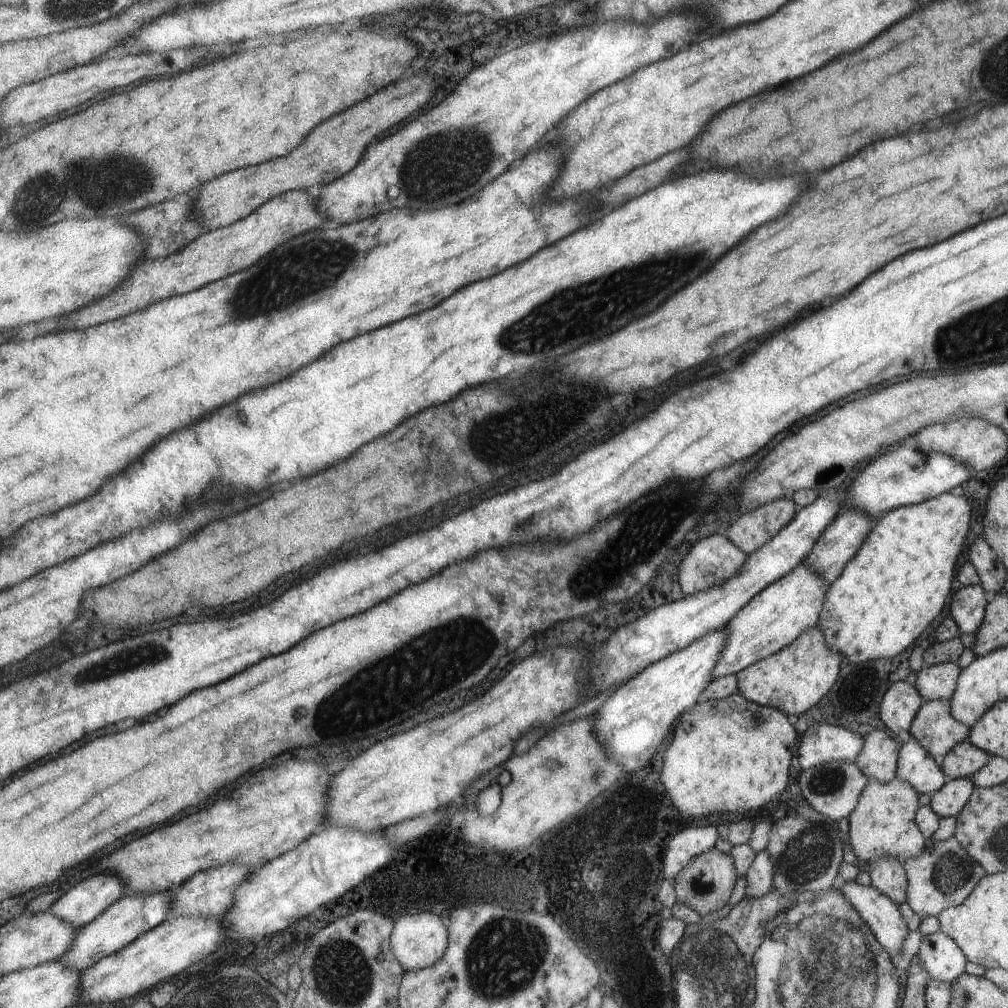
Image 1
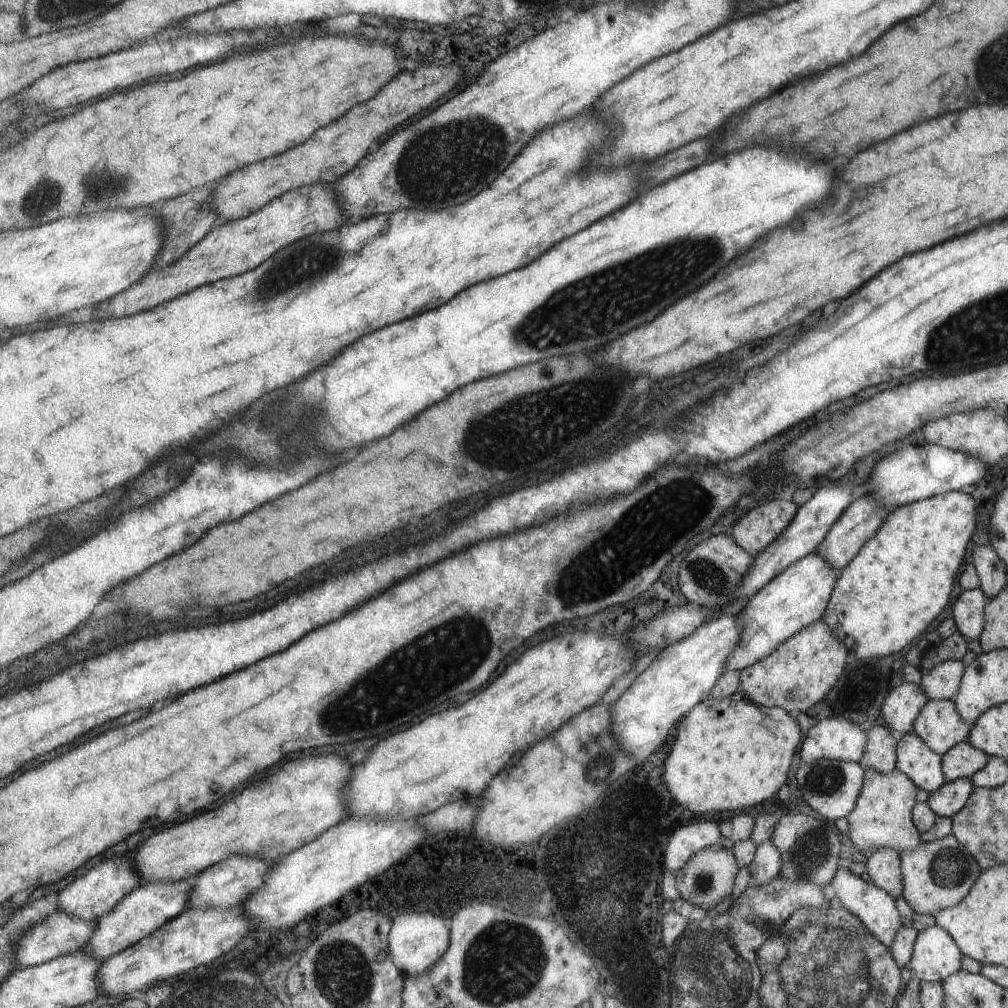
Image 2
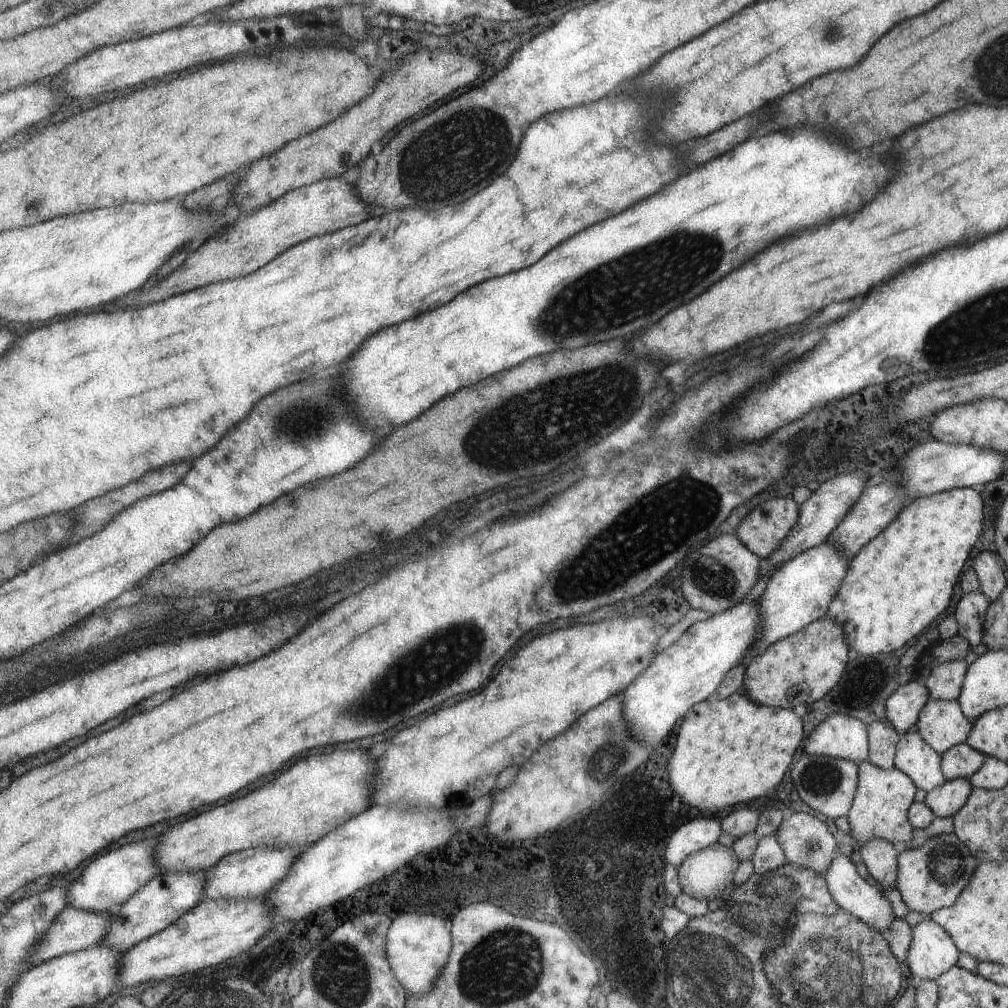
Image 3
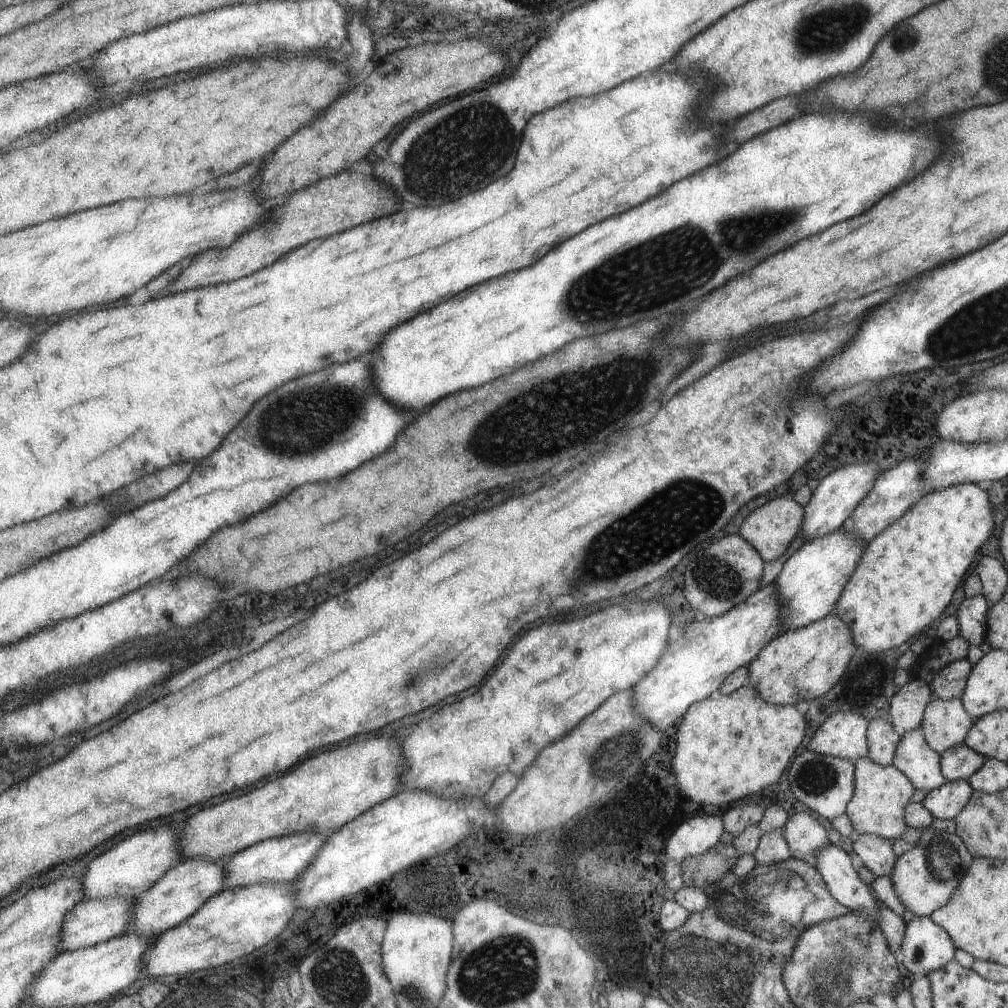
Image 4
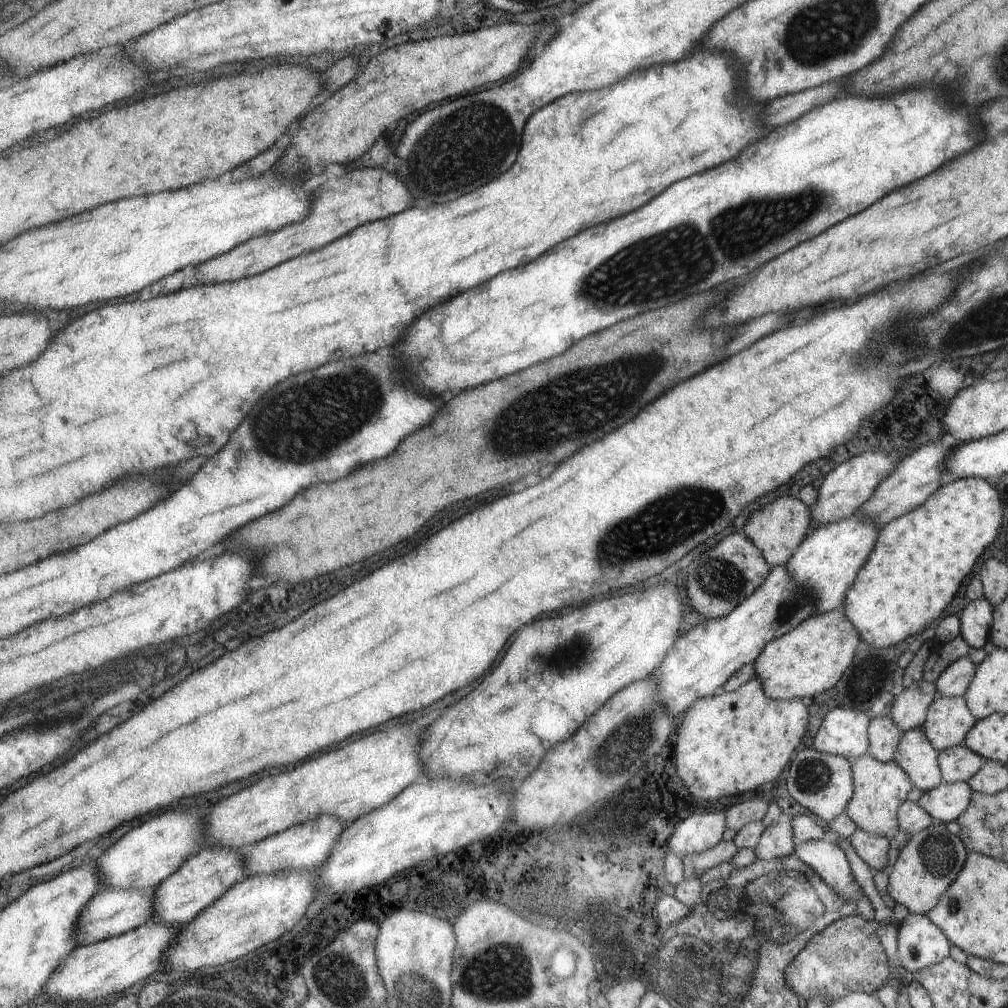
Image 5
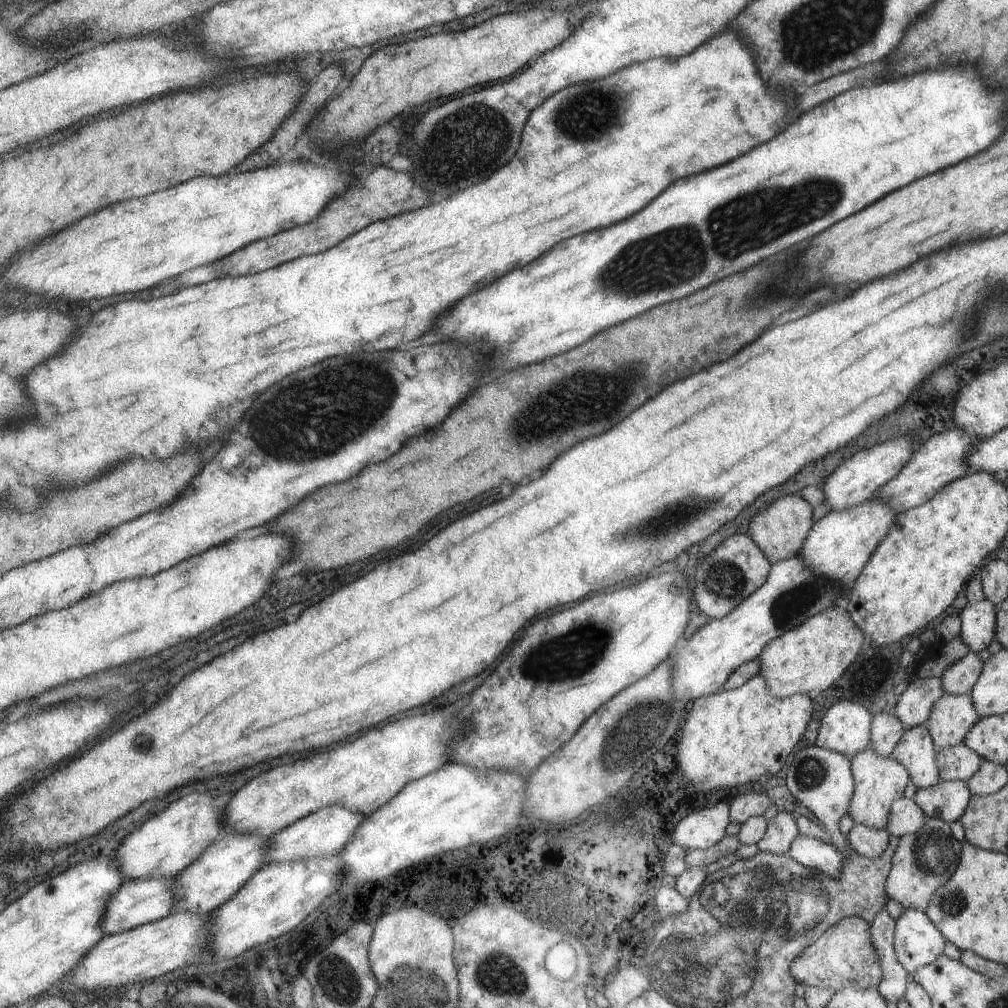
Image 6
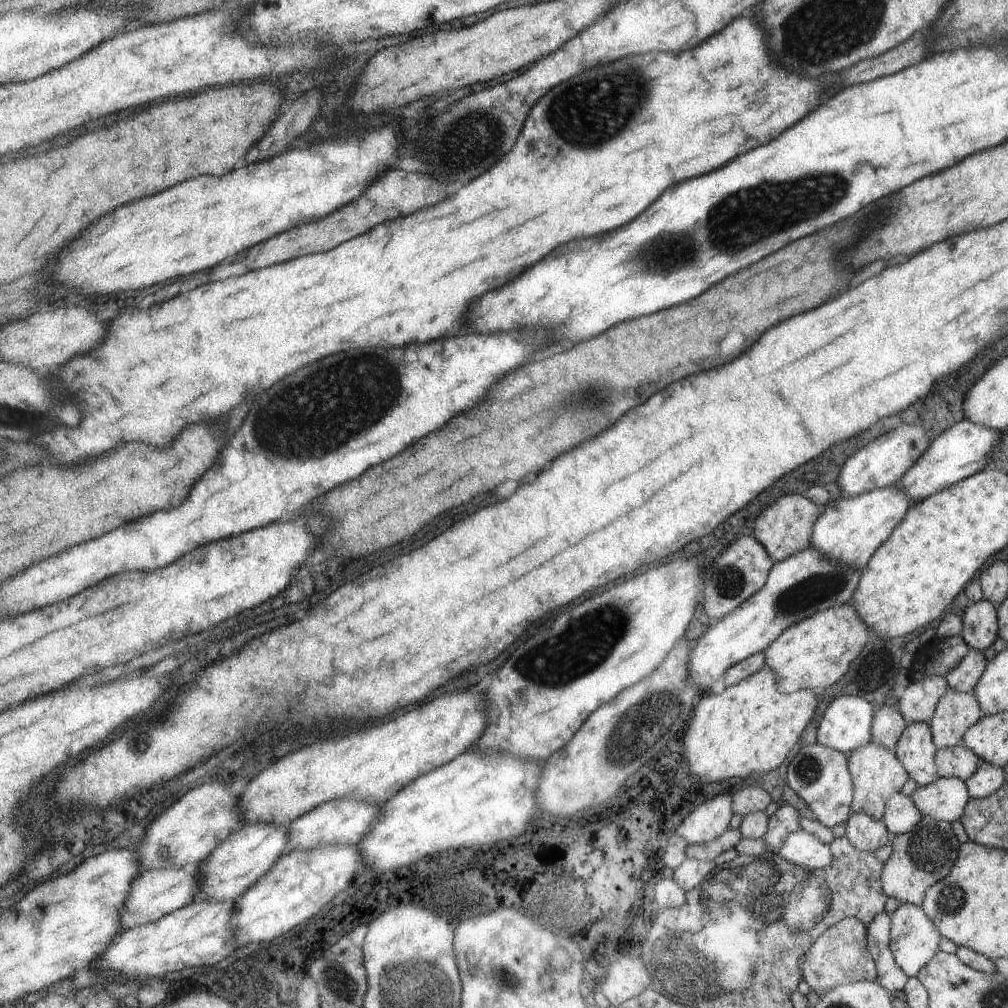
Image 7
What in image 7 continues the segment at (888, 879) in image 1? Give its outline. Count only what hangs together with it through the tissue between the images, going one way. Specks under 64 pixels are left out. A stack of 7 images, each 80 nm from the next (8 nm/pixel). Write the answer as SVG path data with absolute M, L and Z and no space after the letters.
M864 811L851 812L845 822L845 837L858 851L870 853L891 842L884 822Z

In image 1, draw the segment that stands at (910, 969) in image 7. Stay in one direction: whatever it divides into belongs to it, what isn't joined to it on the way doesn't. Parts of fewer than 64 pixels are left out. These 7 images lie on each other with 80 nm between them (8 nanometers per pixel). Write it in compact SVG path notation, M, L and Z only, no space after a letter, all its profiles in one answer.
M941 931L922 938L917 956L929 979L950 983L965 973L964 951Z

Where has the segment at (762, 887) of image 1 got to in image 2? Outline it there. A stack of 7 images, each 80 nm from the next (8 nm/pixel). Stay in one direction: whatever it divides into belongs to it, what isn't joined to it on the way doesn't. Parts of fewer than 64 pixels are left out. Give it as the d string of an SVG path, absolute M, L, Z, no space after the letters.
M770 839L756 846L748 871L750 872L749 886L768 883L780 872L780 851Z

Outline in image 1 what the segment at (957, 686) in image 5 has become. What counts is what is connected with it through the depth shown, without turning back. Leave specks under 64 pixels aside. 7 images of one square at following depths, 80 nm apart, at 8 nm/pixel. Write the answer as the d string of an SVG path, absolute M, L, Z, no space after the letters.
M937 663L915 672L914 686L924 701L929 699L950 699L956 690L961 674L957 663Z

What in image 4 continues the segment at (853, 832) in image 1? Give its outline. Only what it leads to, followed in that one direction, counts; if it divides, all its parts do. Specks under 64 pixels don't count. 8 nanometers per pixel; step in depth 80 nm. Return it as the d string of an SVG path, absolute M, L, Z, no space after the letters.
M868 756L855 759L855 790L848 802L845 814L849 817L855 834L877 835L894 841L904 836L906 822L904 810L908 806L909 796L913 794L912 782L892 764L881 766Z

